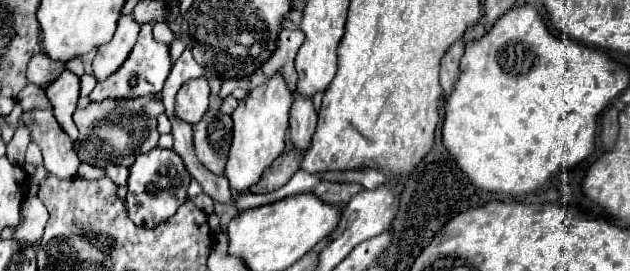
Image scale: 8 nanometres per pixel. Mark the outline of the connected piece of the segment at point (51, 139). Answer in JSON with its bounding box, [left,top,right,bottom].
[23,111,81,177]

